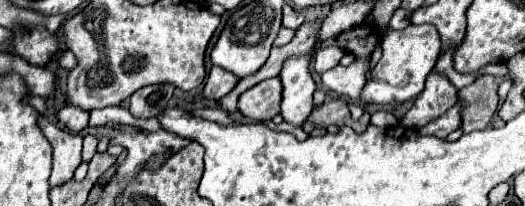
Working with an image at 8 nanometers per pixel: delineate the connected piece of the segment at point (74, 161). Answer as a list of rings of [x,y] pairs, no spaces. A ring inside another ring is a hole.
[[[48,118],[38,120],[40,130],[48,138],[52,146],[52,176],[50,176],[50,186],[64,184],[72,180],[74,170],[82,164],[82,136],[70,134],[68,130],[62,130]]]

